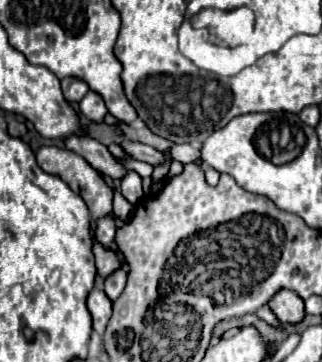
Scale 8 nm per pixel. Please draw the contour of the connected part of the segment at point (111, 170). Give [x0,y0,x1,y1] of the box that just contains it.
[66,136,130,180]

